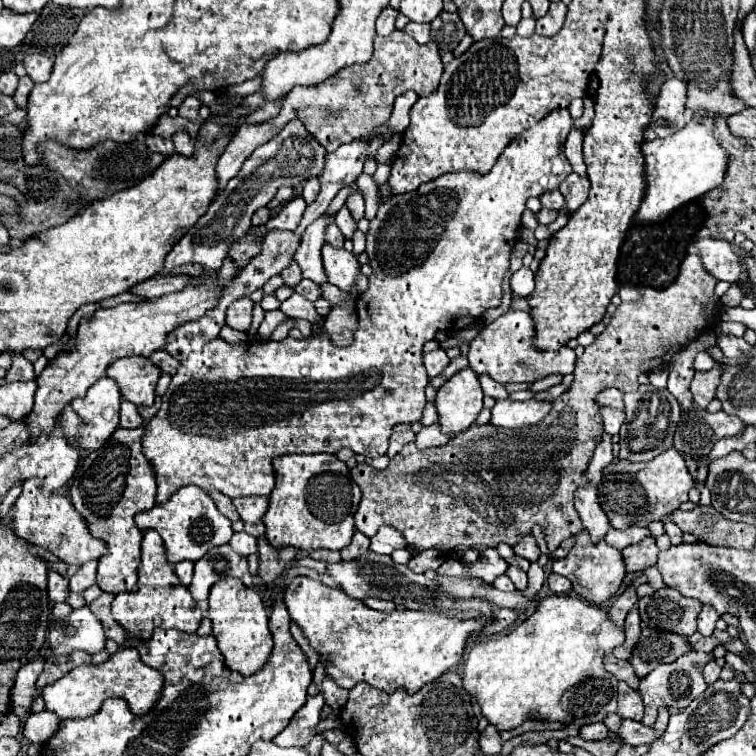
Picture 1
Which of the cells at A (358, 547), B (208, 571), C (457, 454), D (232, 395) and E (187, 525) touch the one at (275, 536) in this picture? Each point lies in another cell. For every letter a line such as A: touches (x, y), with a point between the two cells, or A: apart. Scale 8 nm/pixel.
A: touches (350, 541)
B: apart
C: touches (360, 496)
D: touches (289, 454)
E: apart

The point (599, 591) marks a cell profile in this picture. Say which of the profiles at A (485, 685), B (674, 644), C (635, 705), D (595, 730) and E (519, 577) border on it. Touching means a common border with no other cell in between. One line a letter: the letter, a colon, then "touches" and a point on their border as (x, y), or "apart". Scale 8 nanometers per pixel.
A: touches (587, 600)
B: apart
C: apart
D: apart
E: apart

